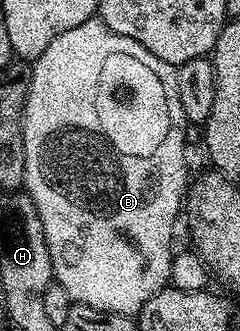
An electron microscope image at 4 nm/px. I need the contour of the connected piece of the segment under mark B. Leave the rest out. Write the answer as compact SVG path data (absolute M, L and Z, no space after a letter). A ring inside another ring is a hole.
M91 19L80 23L80 27L72 27L72 31L64 31L64 35L56 35L56 39L52 39L52 43L48 43L48 51L44 51L44 55L40 55L37 61L33 62L32 69L34 74L29 74L30 94L26 100L26 115L22 118L22 130L24 131L24 159L26 160L26 180L24 182L25 192L29 193L30 198L36 203L36 207L40 211L40 219L44 223L44 235L50 244L50 257L54 260L54 281L62 284L62 289L71 298L71 302L79 305L87 305L88 307L96 307L105 313L124 313L127 315L137 315L142 312L144 303L148 303L148 299L152 299L161 289L167 288L170 280L170 263L172 254L170 244L172 243L172 223L176 219L176 215L183 208L184 198L188 193L188 180L186 181L186 129L188 130L188 122L184 111L180 107L180 91L178 90L178 70L170 67L166 72L166 85L158 78L158 73L153 69L155 64L154 56L148 53L143 45L136 43L132 39L128 39L124 35L120 35L116 31L109 29L101 19Z

